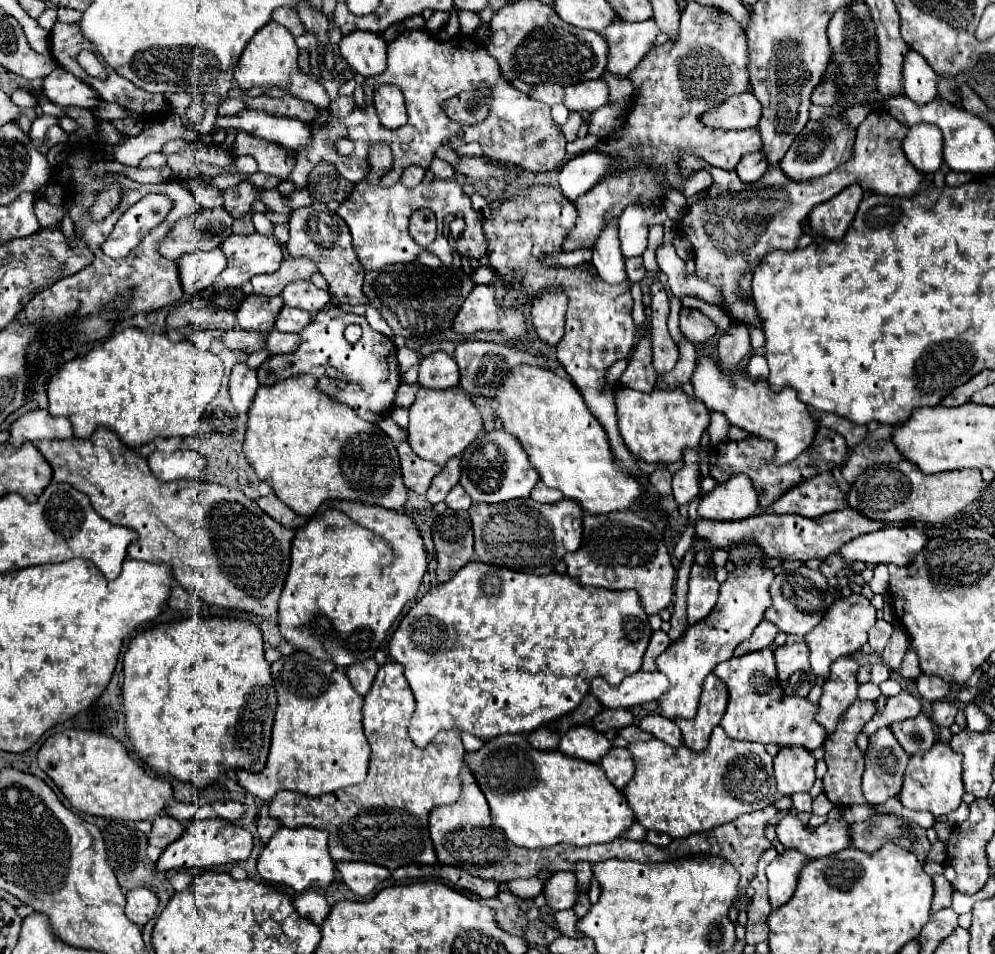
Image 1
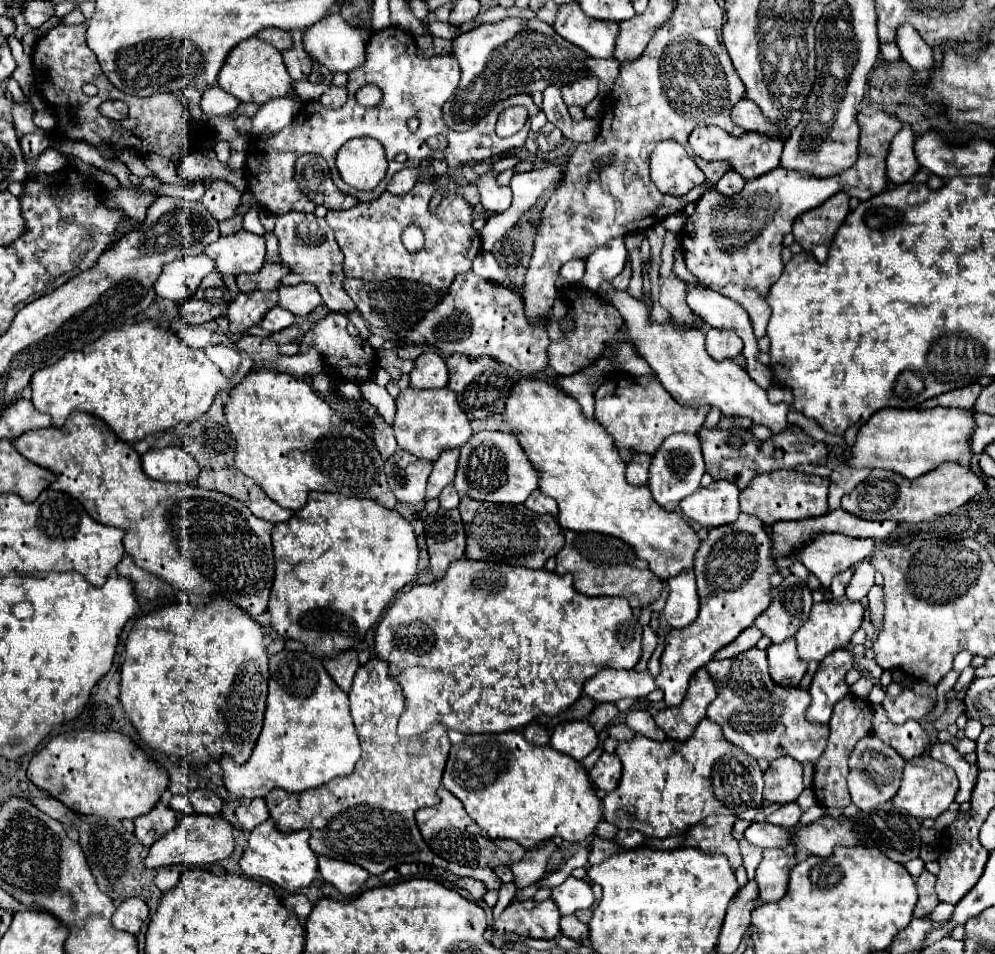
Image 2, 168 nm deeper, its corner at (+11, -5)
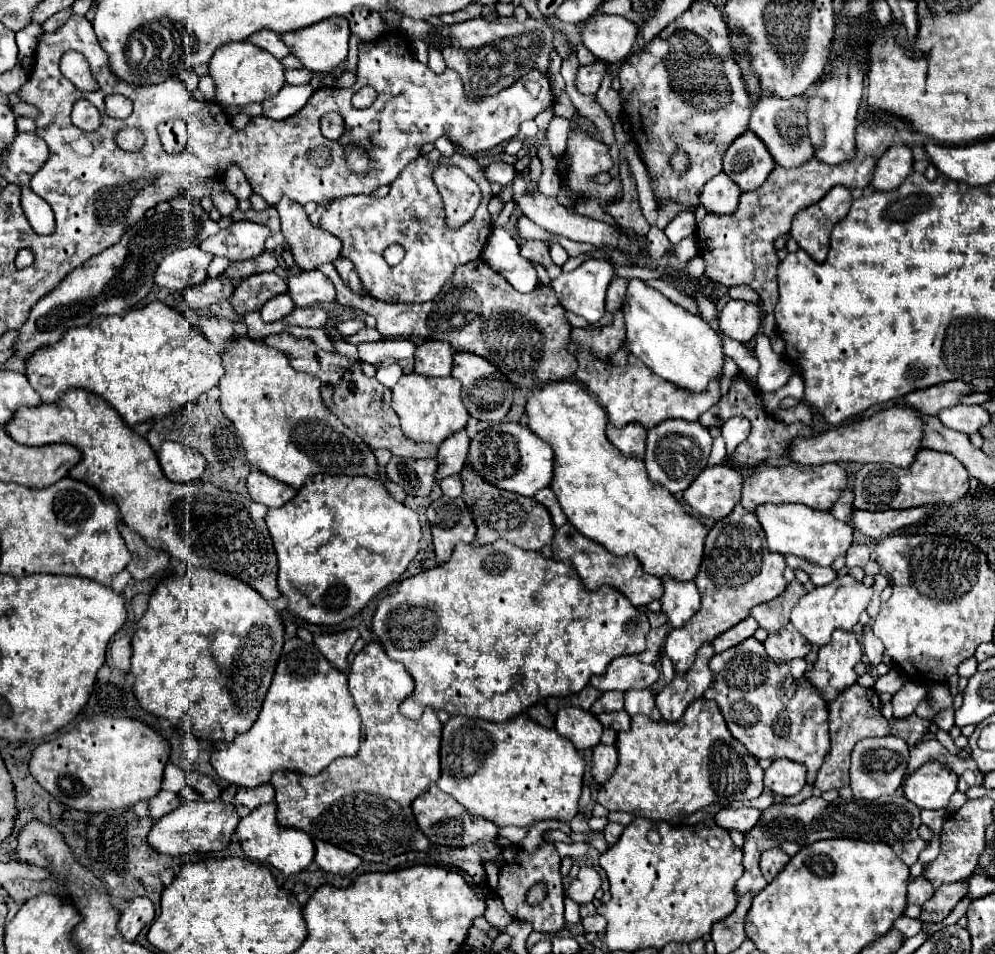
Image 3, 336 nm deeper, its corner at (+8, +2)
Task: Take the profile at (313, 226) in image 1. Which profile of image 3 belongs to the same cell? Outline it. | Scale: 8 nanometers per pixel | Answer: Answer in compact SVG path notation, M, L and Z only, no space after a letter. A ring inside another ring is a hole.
M281 199L281 203L277 203L275 207L277 207L279 217L281 217L281 233L283 233L285 241L289 243L289 249L291 249L293 259L295 259L295 265L301 271L319 269L323 263L333 263L341 255L341 239L331 235L323 227L313 225L309 221L309 215L305 213L305 209L299 203L293 203L291 199Z

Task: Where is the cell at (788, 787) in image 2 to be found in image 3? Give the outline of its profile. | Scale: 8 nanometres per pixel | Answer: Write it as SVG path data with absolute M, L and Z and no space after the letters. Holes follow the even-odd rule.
M791 759L773 761L765 771L765 787L769 787L779 797L797 795L805 787L803 763L793 763Z

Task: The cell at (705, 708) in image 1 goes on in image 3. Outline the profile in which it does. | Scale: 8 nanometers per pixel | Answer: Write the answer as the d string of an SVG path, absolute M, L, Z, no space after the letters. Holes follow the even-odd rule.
M707 643L697 651L695 663L685 673L685 677L675 675L673 681L655 697L657 709L661 711L663 719L673 723L679 721L685 709L695 701L701 699L703 693L713 683L713 673L709 669L709 659L713 657L713 647Z

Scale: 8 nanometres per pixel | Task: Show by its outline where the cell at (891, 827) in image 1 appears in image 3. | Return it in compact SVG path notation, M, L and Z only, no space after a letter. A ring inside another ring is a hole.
M899 793L895 795L885 795L879 797L877 801L859 801L859 799L843 799L837 797L833 803L823 801L821 797L809 797L807 801L799 805L781 805L775 803L769 809L763 811L761 823L753 827L753 831L747 833L745 837L745 847L743 847L743 867L745 873L737 881L735 891L737 897L743 895L757 895L759 891L765 889L765 881L759 866L761 853L779 847L789 855L795 855L801 847L807 847L809 843L821 841L821 839L837 839L837 837L847 837L847 839L861 839L861 841L879 841L885 845L895 845L895 843L909 843L919 837L919 807L915 803L909 803Z

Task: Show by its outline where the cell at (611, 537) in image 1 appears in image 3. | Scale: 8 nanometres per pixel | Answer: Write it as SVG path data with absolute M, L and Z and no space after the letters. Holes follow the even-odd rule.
M569 523L555 529L555 539L553 539L551 547L553 547L553 559L555 561L571 561L577 575L581 577L581 583L589 591L597 591L597 589L609 585L609 587L621 591L635 607L647 605L649 601L659 599L663 595L663 587L661 587L663 581L647 581L647 573L643 573L643 567L635 555L617 557L617 555L609 553L601 543L581 535Z

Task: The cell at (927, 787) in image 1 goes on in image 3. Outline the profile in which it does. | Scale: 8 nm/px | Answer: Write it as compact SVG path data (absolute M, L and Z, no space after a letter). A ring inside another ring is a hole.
M931 761L907 775L903 795L921 809L947 807L949 797L957 791L957 775L943 763Z

